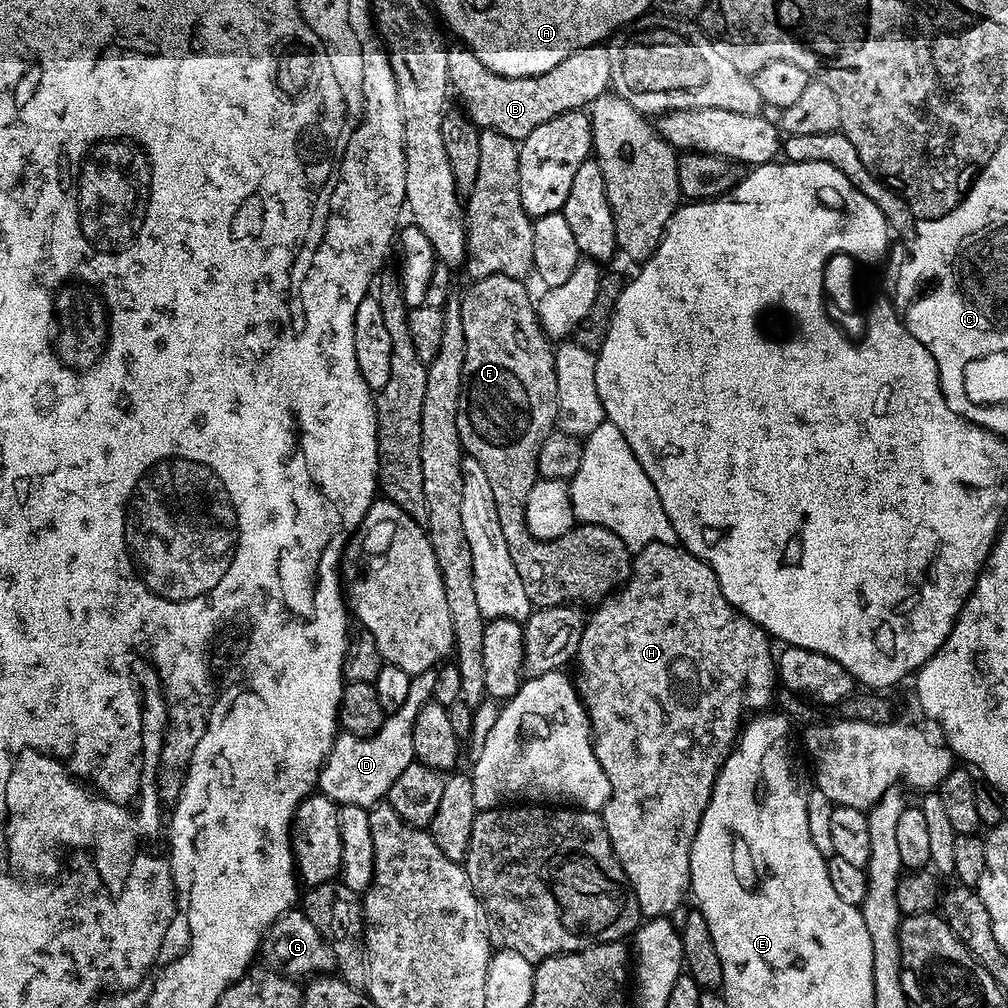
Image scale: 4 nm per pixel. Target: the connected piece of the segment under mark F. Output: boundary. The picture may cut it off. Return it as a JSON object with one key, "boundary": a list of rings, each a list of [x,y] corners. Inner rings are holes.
{"boundary":[[[491,276],[469,283],[468,293],[459,297],[460,313],[462,314],[462,330],[466,334],[466,358],[462,366],[462,390],[460,391],[460,405],[458,406],[458,434],[460,435],[460,446],[467,455],[473,456],[482,466],[486,478],[490,481],[490,490],[494,490],[494,502],[498,506],[498,522],[502,526],[502,534],[506,537],[506,550],[510,550],[510,558],[514,558],[514,570],[518,570],[518,578],[522,578],[522,586],[526,586],[526,594],[530,602],[537,609],[558,607],[560,605],[571,605],[578,600],[592,600],[599,602],[606,596],[611,596],[620,585],[628,581],[632,573],[633,553],[626,542],[622,540],[612,529],[606,529],[602,525],[577,523],[568,533],[562,534],[556,540],[536,540],[527,530],[527,523],[524,520],[524,504],[527,502],[528,490],[534,486],[538,479],[536,471],[536,459],[540,453],[542,442],[557,427],[558,421],[558,382],[556,381],[556,354],[550,347],[549,337],[540,326],[538,319],[538,308],[534,303],[534,296],[528,293],[527,283],[524,280],[515,280],[509,276]]]}

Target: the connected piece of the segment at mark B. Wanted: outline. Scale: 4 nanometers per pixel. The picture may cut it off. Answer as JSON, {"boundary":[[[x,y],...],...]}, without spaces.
{"boundary":[[[604,44],[586,46],[570,58],[558,62],[554,70],[530,78],[506,78],[490,72],[469,48],[463,46],[448,49],[448,82],[460,91],[462,99],[468,103],[467,115],[481,130],[491,130],[506,134],[506,138],[517,142],[525,140],[542,122],[550,122],[563,112],[587,109],[602,93],[609,91],[610,54]]]}

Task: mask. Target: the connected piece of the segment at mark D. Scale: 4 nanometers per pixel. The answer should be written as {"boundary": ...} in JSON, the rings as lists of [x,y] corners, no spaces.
{"boundary":[[[435,669],[415,673],[406,701],[396,713],[385,717],[376,734],[368,738],[345,732],[337,735],[332,742],[332,749],[328,751],[328,759],[320,767],[318,788],[323,795],[329,796],[337,806],[358,805],[366,809],[371,809],[373,805],[385,799],[398,775],[415,761],[413,722],[422,706],[432,700],[436,677]]]}

